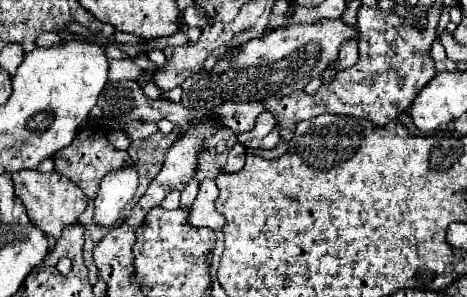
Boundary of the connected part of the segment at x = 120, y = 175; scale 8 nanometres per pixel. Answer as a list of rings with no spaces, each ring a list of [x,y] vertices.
[[[126,166],[124,170],[116,170],[108,174],[100,182],[100,190],[96,194],[96,224],[102,228],[114,226],[126,202],[134,196],[138,188],[138,172],[134,166]]]

